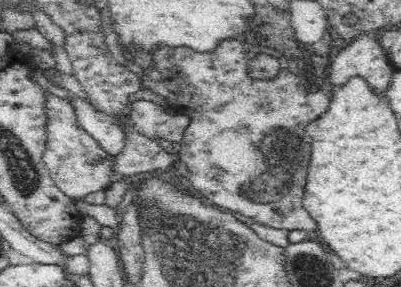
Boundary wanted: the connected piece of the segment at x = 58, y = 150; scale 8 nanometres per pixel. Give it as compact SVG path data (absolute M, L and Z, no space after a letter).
M51 96L47 102L49 121L47 124L47 142L42 162L57 188L73 200L83 200L91 192L106 190L113 182L125 180L115 172L115 155L105 152L85 130L80 128L77 110L70 101Z

